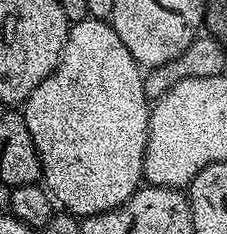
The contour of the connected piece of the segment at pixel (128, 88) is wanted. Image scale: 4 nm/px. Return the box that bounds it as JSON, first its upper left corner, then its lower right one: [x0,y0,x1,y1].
[22,18,150,218]

